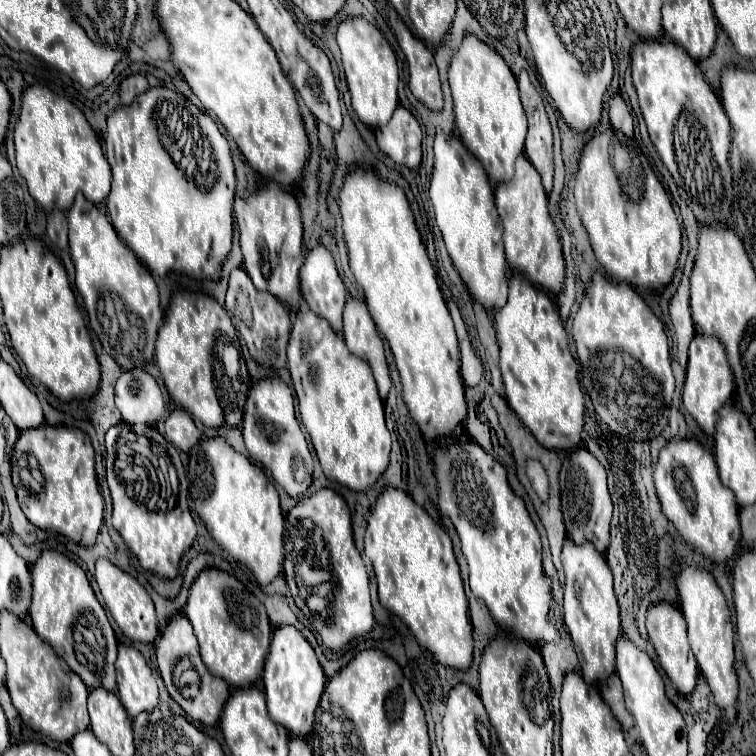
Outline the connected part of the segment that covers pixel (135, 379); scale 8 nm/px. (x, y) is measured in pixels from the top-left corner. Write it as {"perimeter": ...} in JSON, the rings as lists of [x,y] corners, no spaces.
{"perimeter":[[[126,370],[116,382],[116,406],[126,424],[148,424],[164,420],[170,410],[162,398],[160,386],[144,370]]]}

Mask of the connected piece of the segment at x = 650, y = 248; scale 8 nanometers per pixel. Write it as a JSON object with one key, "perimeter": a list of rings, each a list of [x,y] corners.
{"perimeter":[[[600,134],[594,136],[582,150],[580,166],[576,174],[576,204],[582,216],[582,224],[590,236],[592,250],[596,260],[604,266],[614,282],[628,282],[634,288],[658,290],[668,286],[674,270],[678,266],[678,258],[682,252],[682,234],[678,218],[672,210],[670,198],[652,172],[648,160],[644,160],[644,198],[628,202],[624,194],[620,194],[620,182],[616,182],[616,174],[612,174],[610,164],[610,142],[612,136]]]}

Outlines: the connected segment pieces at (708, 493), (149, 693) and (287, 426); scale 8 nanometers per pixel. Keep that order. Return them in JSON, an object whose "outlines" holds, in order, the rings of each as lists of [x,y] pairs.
{"outlines":[[[[690,438],[672,440],[660,450],[658,464],[654,466],[654,484],[662,504],[662,512],[674,524],[680,538],[698,554],[714,564],[728,562],[740,544],[738,506],[732,490],[726,490],[716,474],[714,456]]],[[[118,646],[118,660],[116,660],[116,678],[118,678],[118,698],[128,712],[130,718],[136,718],[140,712],[152,712],[158,706],[158,686],[152,670],[148,668],[144,656],[130,646]]],[[[264,378],[252,386],[250,404],[242,418],[242,436],[248,454],[260,462],[272,478],[288,492],[288,496],[298,498],[312,484],[312,456],[294,416],[292,390],[280,378]]]]}

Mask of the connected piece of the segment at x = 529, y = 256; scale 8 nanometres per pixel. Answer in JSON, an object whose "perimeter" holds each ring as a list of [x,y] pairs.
{"perimeter":[[[524,158],[516,160],[516,174],[510,182],[496,188],[496,208],[502,218],[502,240],[506,248],[506,262],[520,272],[534,286],[560,294],[564,290],[564,256],[558,230],[548,214],[548,198],[542,188],[538,170]]]}

